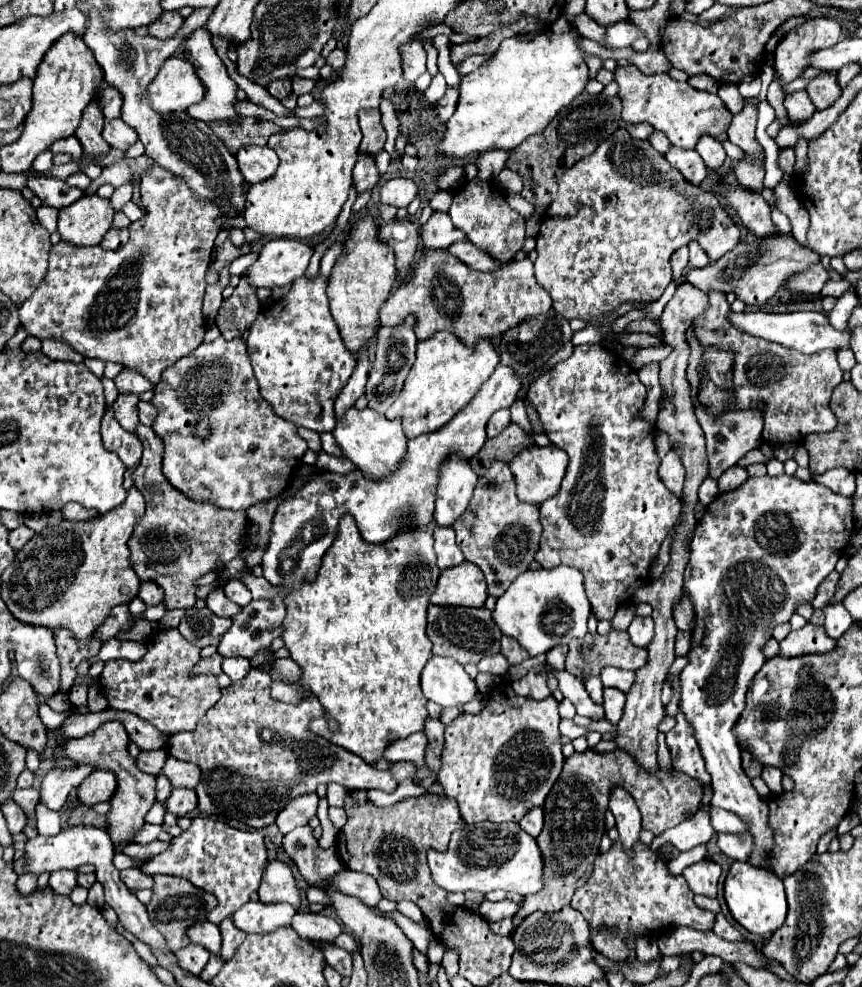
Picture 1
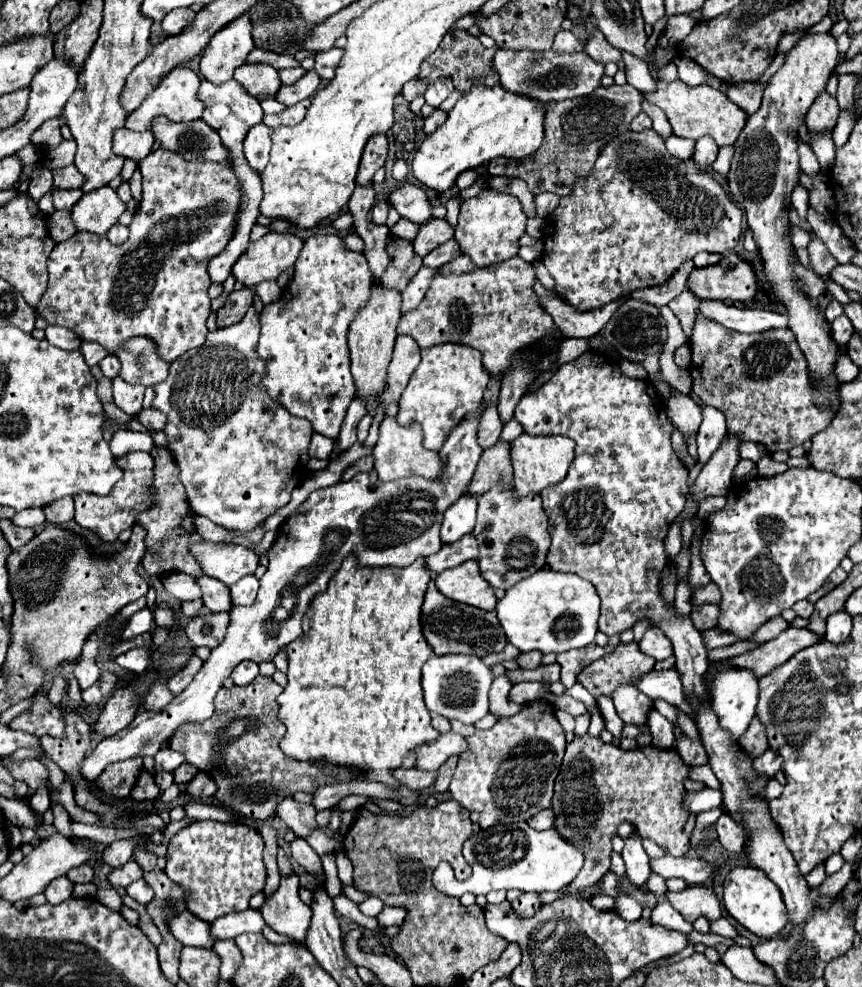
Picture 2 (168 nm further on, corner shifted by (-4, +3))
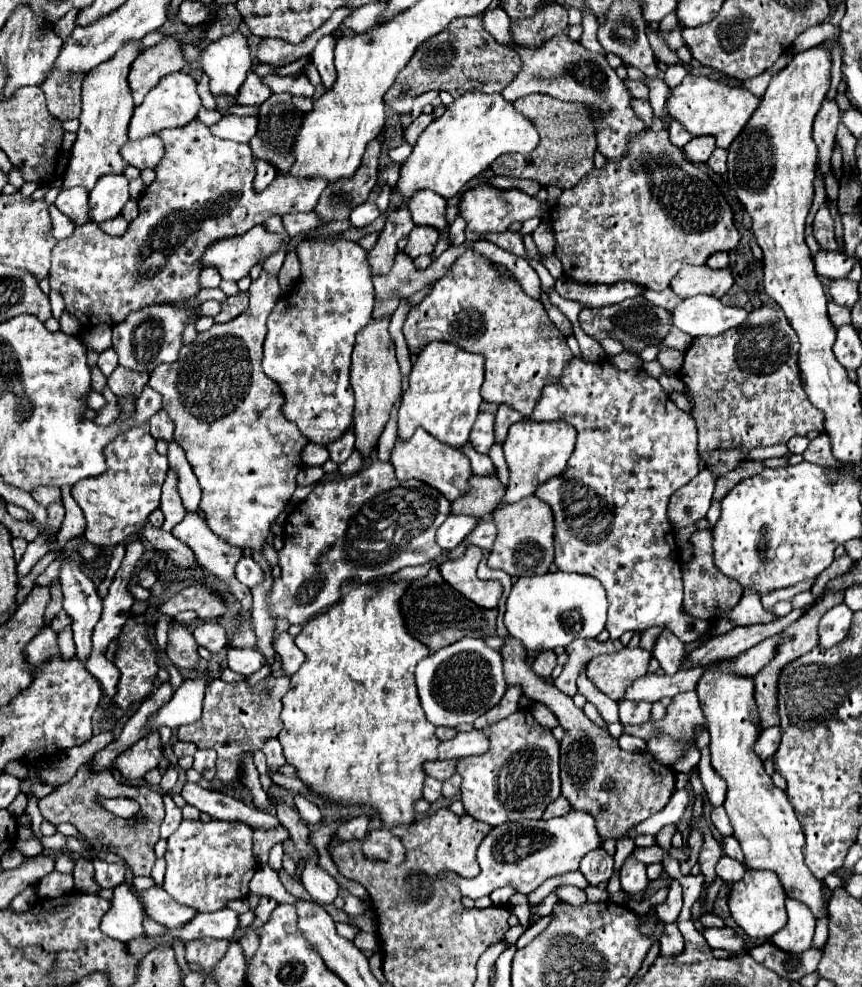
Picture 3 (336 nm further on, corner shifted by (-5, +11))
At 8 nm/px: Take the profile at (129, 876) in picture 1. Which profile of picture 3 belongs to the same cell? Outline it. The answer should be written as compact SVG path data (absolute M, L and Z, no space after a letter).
M95 859L95 879L103 889L113 889L125 881L127 865L125 863L105 863Z

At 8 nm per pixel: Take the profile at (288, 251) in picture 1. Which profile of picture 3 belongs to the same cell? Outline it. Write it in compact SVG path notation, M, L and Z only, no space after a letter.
M263 225L249 229L249 233L217 241L203 255L203 265L213 265L223 279L239 281L249 275L251 267L263 263L285 243L283 235L267 231Z

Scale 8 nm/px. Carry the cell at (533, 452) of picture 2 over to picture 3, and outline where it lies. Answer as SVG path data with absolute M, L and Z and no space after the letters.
M521 419L519 423L515 423L509 429L509 435L503 443L505 461L507 461L509 473L511 473L509 489L507 489L507 495L503 497L503 501L515 503L523 497L529 497L547 479L561 475L567 467L567 461L569 461L573 449L575 449L575 439L577 439L577 431L571 425L567 425L565 421L533 423L529 419L525 419L525 421Z

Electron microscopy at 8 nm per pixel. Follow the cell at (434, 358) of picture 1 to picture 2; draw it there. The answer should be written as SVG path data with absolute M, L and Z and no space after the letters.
M444 343L422 349L422 363L412 373L408 387L402 393L396 421L402 427L410 423L420 423L424 429L424 447L430 451L440 451L450 431L470 413L476 413L488 381L490 377L484 371L482 355L472 347Z

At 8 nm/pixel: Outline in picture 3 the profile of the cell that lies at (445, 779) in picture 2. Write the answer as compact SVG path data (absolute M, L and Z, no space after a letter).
M455 773L453 777L449 777L449 781L443 783L443 795L445 795L447 799L453 799L455 793L459 793L459 783L461 783L459 773Z

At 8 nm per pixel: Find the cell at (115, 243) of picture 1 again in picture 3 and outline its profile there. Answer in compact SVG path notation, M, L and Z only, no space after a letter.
M119 215L119 217L115 217L115 219L103 221L99 227L101 227L107 235L123 235L123 233L127 231L127 221Z

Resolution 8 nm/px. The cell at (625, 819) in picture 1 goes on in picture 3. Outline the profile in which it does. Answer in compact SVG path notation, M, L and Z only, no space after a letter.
M631 853L621 867L621 889L629 893L639 893L645 889L647 881L649 879L645 875L645 865L641 865L641 861L635 861Z

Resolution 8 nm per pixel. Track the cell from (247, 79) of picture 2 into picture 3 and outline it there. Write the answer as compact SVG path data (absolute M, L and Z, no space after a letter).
M249 71L249 77L245 79L245 85L241 85L241 93L237 95L239 105L255 105L249 107L249 111L259 111L259 103L263 103L271 95L271 89L263 83L263 77L255 75L255 71Z

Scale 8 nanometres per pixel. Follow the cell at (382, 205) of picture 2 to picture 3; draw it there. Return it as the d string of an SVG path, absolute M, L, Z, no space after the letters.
M363 203L363 205L359 205L357 209L351 211L349 221L353 223L353 227L365 227L365 225L373 223L379 215L381 213L379 213L379 209L377 209L375 203Z

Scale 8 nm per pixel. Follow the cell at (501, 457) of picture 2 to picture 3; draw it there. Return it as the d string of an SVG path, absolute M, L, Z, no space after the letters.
M493 473L493 477L473 475L469 479L469 487L471 489L469 493L465 493L465 497L459 497L451 503L451 513L465 513L481 519L497 507L507 491L507 487L499 481L497 473Z

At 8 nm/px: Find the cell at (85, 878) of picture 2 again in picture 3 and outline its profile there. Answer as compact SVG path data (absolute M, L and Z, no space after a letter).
M57 855L55 857L55 869L61 871L61 873L73 873L73 867L75 867L75 861L67 855Z

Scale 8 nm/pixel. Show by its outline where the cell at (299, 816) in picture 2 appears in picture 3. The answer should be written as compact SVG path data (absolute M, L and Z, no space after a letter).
M269 739L269 741L265 743L265 747L263 747L263 753L265 753L265 757L267 757L267 767L269 767L271 773L277 773L279 767L287 765L287 761L285 761L285 757L283 757L283 751L281 751L281 745L279 745L277 739Z

